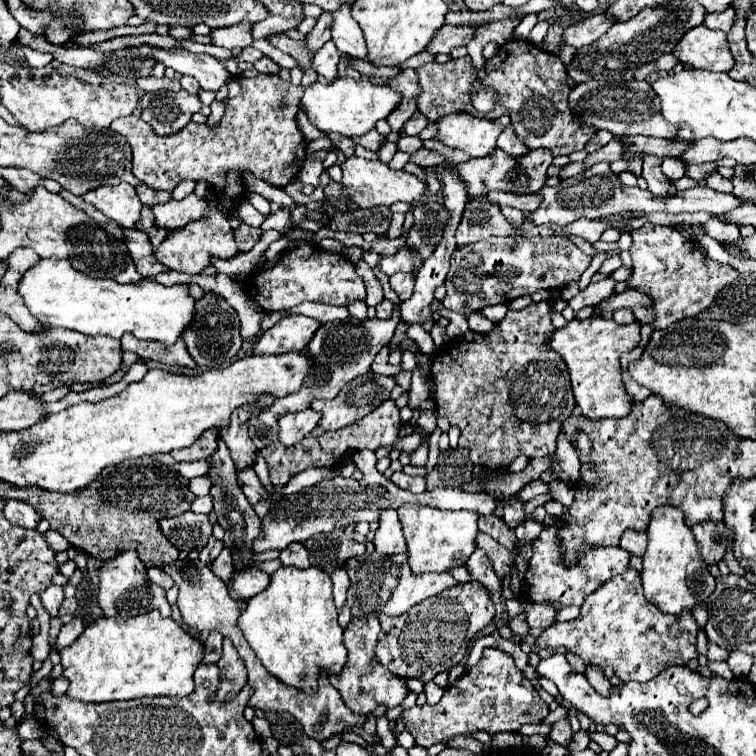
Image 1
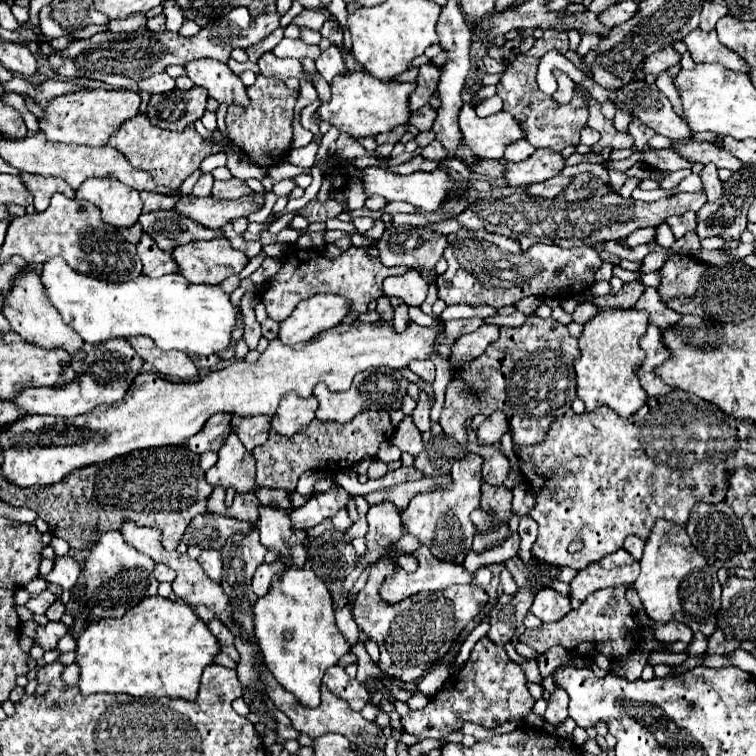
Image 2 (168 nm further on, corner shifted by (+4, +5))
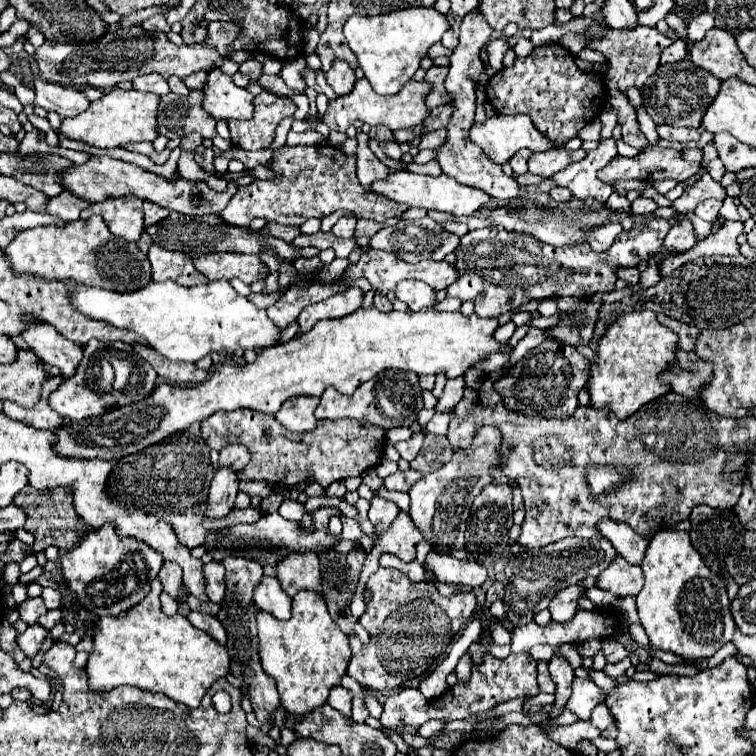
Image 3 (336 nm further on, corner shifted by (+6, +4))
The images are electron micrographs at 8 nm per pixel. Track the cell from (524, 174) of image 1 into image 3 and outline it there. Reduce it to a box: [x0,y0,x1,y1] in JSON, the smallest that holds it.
[528,147,586,177]

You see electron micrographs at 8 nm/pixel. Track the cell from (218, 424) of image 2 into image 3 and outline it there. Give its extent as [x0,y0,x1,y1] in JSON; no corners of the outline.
[202,409,384,487]

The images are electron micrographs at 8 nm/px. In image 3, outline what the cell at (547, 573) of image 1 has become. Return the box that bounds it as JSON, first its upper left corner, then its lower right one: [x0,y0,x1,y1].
[596,555,644,597]

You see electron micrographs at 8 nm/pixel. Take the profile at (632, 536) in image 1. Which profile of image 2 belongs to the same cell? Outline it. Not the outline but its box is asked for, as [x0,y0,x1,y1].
[624,536,644,560]

